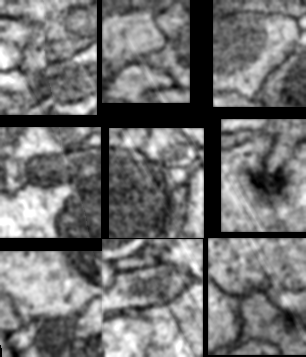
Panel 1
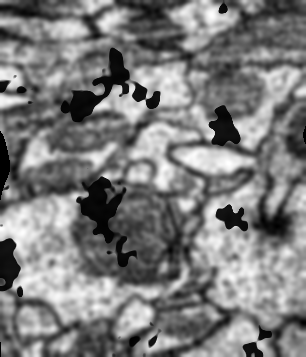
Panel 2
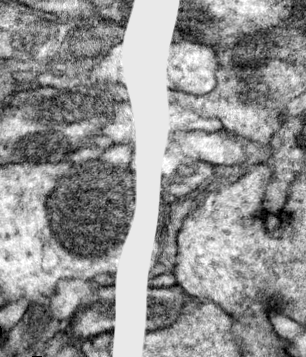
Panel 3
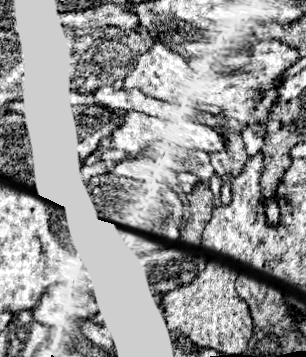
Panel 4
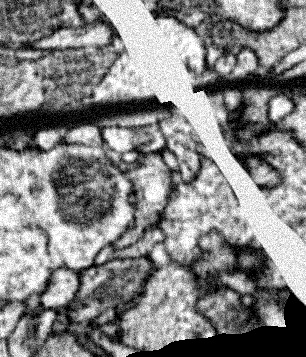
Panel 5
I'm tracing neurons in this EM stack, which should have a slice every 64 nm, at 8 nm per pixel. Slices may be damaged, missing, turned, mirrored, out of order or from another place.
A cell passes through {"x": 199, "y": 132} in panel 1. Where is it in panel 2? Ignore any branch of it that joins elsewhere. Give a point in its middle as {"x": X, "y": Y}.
{"x": 211, "y": 162}

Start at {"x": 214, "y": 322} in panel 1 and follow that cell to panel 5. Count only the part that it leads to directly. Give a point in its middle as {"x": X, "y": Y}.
{"x": 166, "y": 323}

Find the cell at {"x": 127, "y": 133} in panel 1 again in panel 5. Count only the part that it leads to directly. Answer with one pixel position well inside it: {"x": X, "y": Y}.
{"x": 88, "y": 135}

